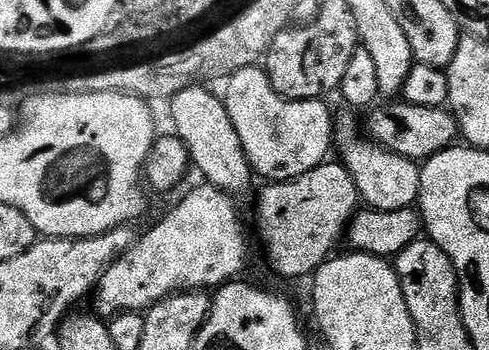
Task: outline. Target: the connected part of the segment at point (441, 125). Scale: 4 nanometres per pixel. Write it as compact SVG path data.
M398 100L393 104L386 104L386 107L382 107L382 104L375 105L367 114L370 115L366 118L366 126L364 122L364 130L370 141L405 158L415 160L431 158L459 137L458 121L454 119L449 109L441 106L420 108L411 102Z

